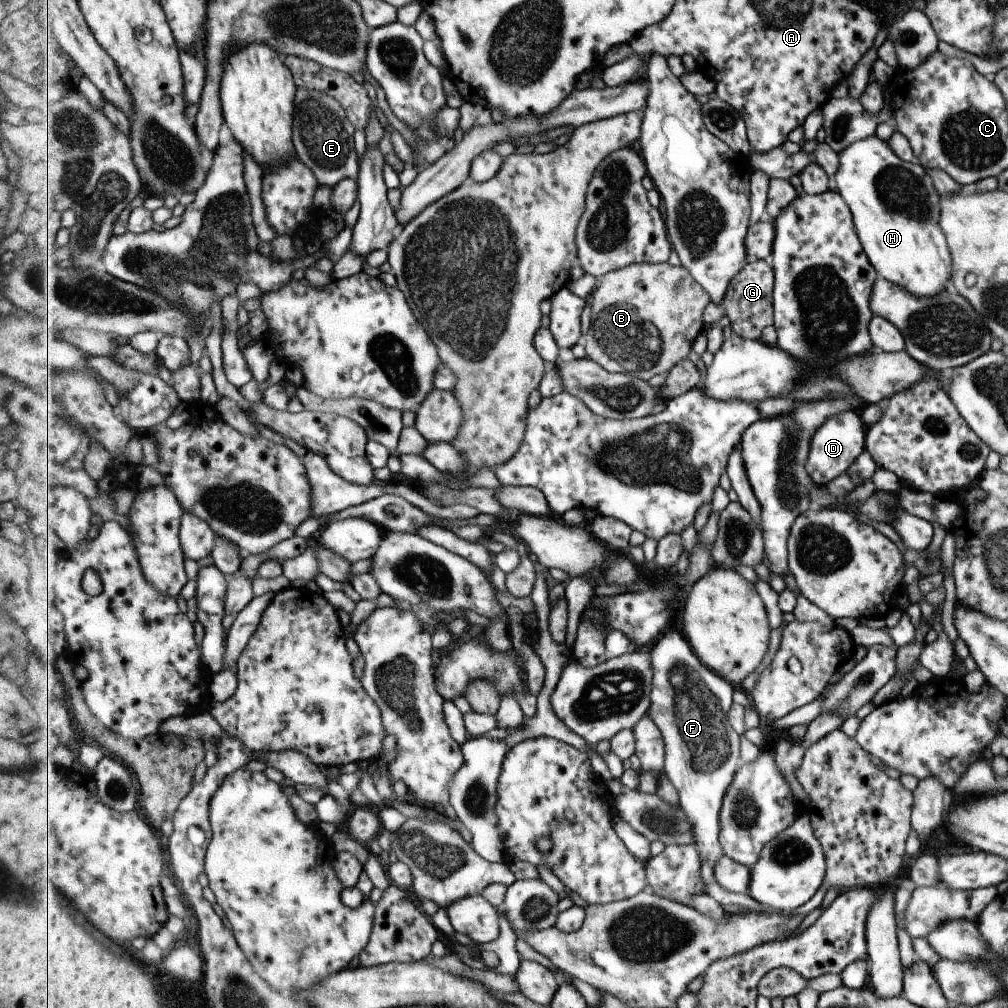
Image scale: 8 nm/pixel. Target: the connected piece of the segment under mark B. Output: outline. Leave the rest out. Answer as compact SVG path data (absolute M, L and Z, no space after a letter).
M633 263L625 268L608 272L598 277L590 299L593 308L593 326L585 335L587 357L601 364L612 373L633 374L641 380L651 380L653 376L668 374L669 370L683 360L694 357L693 342L701 334L704 326L704 312L712 302L711 294L693 278L692 272L682 264Z

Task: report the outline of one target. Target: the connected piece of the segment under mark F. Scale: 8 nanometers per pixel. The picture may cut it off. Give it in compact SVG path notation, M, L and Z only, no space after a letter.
M669 632L667 636L663 636L651 644L648 649L651 651L654 674L651 708L648 714L661 729L663 740L665 740L665 772L679 791L679 803L693 824L693 834L697 838L695 845L699 850L700 857L715 865L724 854L720 841L720 812L725 794L729 792L729 786L736 779L741 765L739 759L740 734L733 728L728 716L736 686L706 667L684 634Z

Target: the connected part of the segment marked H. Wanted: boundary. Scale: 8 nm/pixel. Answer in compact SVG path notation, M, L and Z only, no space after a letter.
M876 135L850 144L837 153L837 160L839 166L833 174L835 188L849 209L861 250L873 266L876 276L907 290L915 298L929 298L939 294L943 284L949 280L949 254L943 234L937 226L939 195L923 166L903 162L893 154L888 141L883 141Z

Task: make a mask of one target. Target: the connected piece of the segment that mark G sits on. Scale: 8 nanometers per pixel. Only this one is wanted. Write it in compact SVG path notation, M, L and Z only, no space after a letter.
M761 259L746 263L743 270L731 280L729 290L723 298L723 304L733 334L739 335L741 338L761 341L765 328L774 326L774 286L774 267Z

